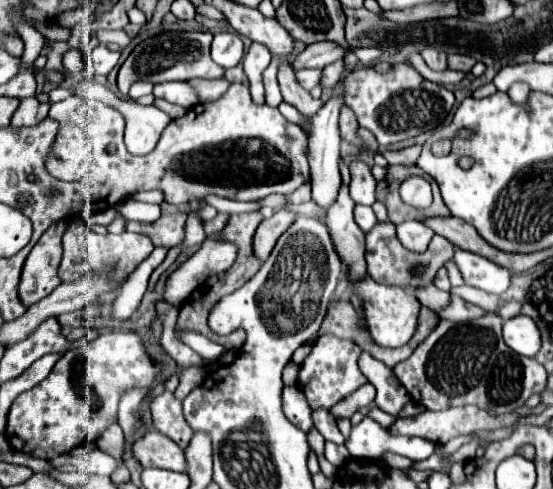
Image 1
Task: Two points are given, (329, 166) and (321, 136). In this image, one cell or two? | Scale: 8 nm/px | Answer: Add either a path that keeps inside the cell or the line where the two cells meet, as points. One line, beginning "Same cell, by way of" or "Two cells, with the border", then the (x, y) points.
Same cell, by way of (328, 153)

